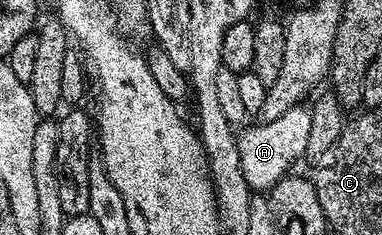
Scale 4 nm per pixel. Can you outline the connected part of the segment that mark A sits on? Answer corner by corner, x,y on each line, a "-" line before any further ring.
297,105
289,107
283,115
276,118
276,121
258,123
253,126
247,126
245,128
247,131
243,135
241,132
236,139
240,153
240,169
244,173
244,181
248,181
251,192
266,193
280,180
286,178
288,172
293,168
290,166
298,158
306,155
310,112
305,106

